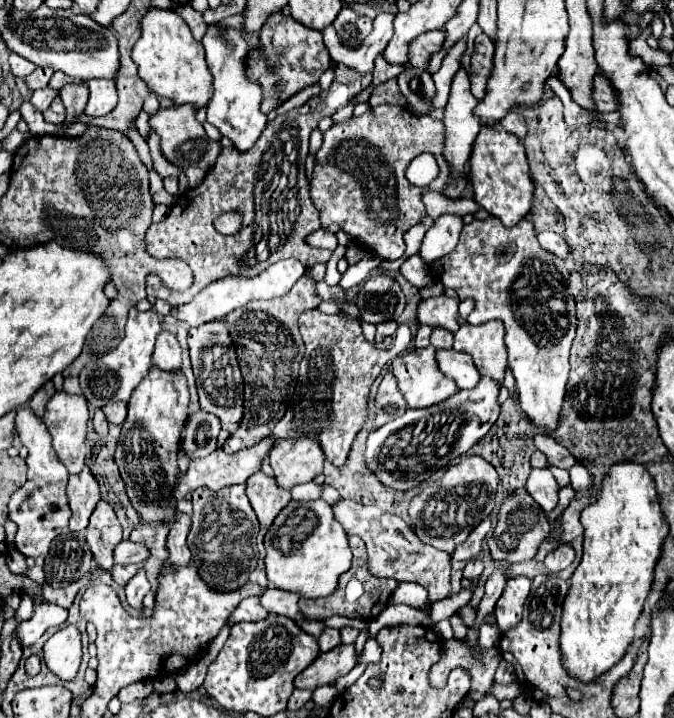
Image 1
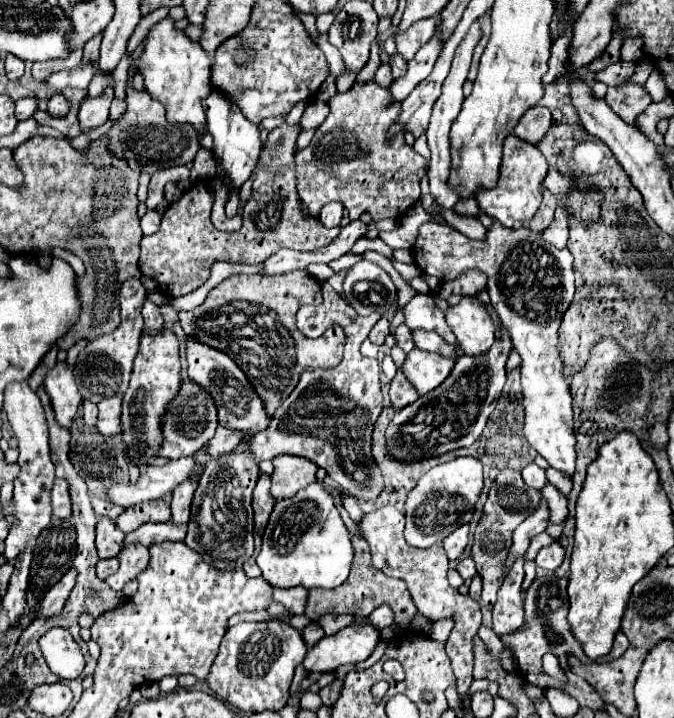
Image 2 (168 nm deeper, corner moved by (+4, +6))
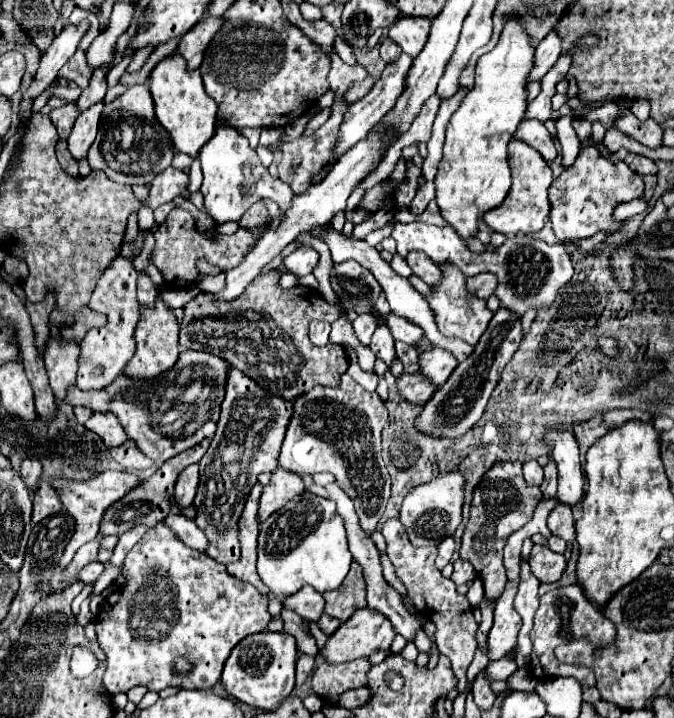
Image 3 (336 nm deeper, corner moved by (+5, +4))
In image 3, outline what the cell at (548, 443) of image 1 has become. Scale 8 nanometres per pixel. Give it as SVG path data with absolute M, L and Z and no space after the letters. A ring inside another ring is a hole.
M557 503L557 507L551 511L549 519L547 519L547 527L551 531L551 535L561 537L565 541L575 541L575 527L573 527L573 515L571 515L571 507L567 507L565 503Z

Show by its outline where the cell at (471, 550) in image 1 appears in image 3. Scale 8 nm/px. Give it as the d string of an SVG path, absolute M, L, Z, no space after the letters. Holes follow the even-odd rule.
M453 537L443 539L443 541L439 543L437 551L439 551L439 553L437 553L435 565L437 565L437 569L443 569L443 567L451 561L451 555L453 555L453 551L455 551L455 541L453 541Z

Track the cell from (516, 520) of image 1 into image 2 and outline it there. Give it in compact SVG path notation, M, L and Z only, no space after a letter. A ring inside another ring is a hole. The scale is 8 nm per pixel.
M504 469L496 481L490 487L488 493L488 501L484 505L484 515L476 527L474 533L474 547L472 547L472 559L476 563L478 575L482 577L482 597L480 597L480 607L482 607L482 627L478 631L478 637L484 641L490 657L494 657L496 661L502 659L504 653L504 643L498 639L498 635L492 631L492 605L496 601L496 591L502 585L504 573L502 573L502 563L504 557L508 555L508 549L512 545L512 531L528 517L532 515L532 511L536 511L536 503L540 503L542 495L536 489L530 489L524 485L522 475L514 469Z

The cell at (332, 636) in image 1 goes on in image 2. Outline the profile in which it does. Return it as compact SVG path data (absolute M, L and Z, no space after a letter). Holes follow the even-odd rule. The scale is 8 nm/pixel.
M312 623L312 625L308 625L308 627L302 631L302 637L304 637L304 641L306 641L308 647L314 647L314 645L324 637L324 629L322 629L318 623Z

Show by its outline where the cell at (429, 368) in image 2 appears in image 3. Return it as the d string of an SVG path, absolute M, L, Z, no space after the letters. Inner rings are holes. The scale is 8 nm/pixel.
M435 347L419 355L419 365L421 365L421 373L427 379L431 379L435 385L443 385L459 363L449 351Z

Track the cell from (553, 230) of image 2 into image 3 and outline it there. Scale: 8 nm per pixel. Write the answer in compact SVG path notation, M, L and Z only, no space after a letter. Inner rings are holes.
M585 147L579 153L577 161L569 169L565 169L549 187L549 203L551 203L549 219L553 223L557 239L575 243L579 239L589 239L599 231L605 231L607 235L619 231L623 221L617 221L613 217L613 209L619 203L641 199L643 189L645 189L643 177L635 173L627 163L611 161L603 157L597 149Z

